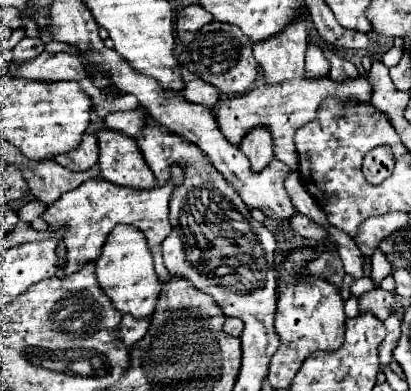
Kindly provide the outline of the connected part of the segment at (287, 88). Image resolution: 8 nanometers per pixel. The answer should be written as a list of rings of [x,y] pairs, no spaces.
[[[360,74],[356,78],[346,78],[342,82],[336,82],[328,76],[322,78],[294,78],[290,82],[282,82],[282,84],[266,84],[260,82],[256,84],[248,94],[244,96],[236,96],[232,100],[224,100],[218,108],[216,108],[216,120],[218,126],[222,130],[222,134],[228,138],[228,142],[232,144],[240,144],[242,136],[256,126],[268,126],[272,130],[274,136],[274,154],[280,162],[284,162],[288,168],[296,170],[298,168],[298,152],[294,146],[294,132],[298,128],[302,128],[304,124],[316,120],[320,104],[326,98],[334,98],[338,102],[342,102],[342,106],[350,106],[350,104],[370,104],[372,98],[372,82],[368,80],[366,74]]]

